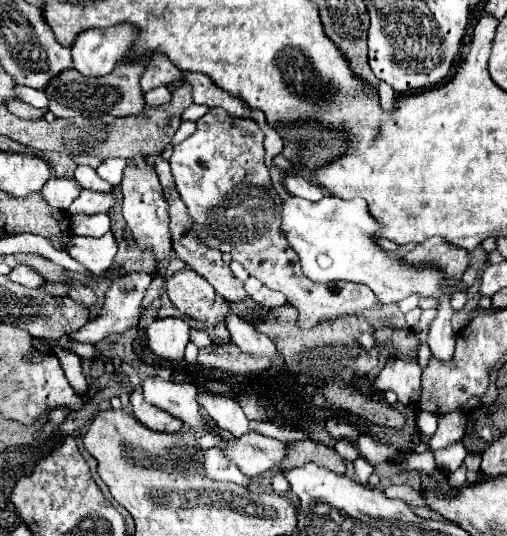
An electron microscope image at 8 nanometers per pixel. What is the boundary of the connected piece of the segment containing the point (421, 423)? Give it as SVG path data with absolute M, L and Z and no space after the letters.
M420 411L418 417L416 417L416 423L418 423L418 429L424 433L424 435L434 435L436 431L436 423L438 423L438 415L432 415L432 413L424 413Z

